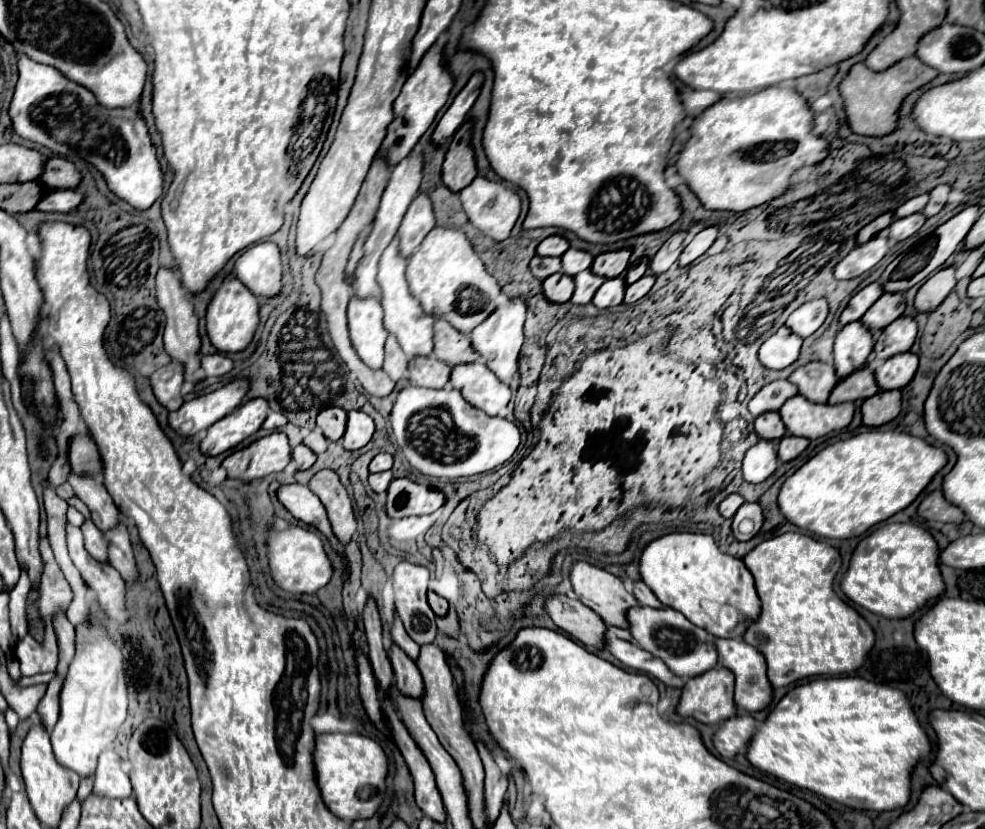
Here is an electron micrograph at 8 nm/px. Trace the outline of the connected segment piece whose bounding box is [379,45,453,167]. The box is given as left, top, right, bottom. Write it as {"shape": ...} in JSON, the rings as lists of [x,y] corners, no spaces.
{"shape":[[[435,45],[419,63],[419,69],[413,71],[413,75],[405,81],[399,97],[393,103],[393,113],[395,119],[391,121],[391,125],[387,127],[387,135],[381,143],[379,155],[381,159],[389,165],[395,167],[401,159],[405,159],[411,149],[417,145],[417,141],[421,139],[421,135],[431,127],[431,123],[435,121],[435,115],[439,113],[439,109],[445,105],[449,91],[453,87],[453,77],[449,75],[449,71],[443,67],[441,61],[441,49]]]}

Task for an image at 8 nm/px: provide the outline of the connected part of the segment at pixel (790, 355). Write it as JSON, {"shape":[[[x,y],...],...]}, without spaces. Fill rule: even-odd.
{"shape":[[[785,325],[779,327],[775,335],[771,335],[759,349],[759,361],[767,369],[783,369],[797,361],[799,349],[803,339],[795,333],[791,333]]]}

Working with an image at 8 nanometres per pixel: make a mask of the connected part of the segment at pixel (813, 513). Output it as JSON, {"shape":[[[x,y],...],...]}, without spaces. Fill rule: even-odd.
{"shape":[[[869,429],[865,433],[847,437],[833,445],[827,445],[815,457],[811,457],[803,467],[799,467],[781,485],[777,505],[781,515],[793,525],[827,539],[849,539],[863,535],[869,527],[889,519],[897,511],[905,509],[917,499],[931,477],[947,463],[947,455],[939,447],[927,445],[923,439],[909,433]]]}

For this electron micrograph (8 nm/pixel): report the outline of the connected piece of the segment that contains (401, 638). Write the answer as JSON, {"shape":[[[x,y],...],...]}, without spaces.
{"shape":[[[395,613],[393,615],[393,623],[391,623],[391,637],[393,637],[393,641],[411,657],[411,659],[417,659],[417,649],[419,649],[419,645],[417,643],[413,643],[411,641],[411,637],[405,633],[405,629],[403,629],[403,623],[401,623],[401,619],[399,619],[399,615]]]}

